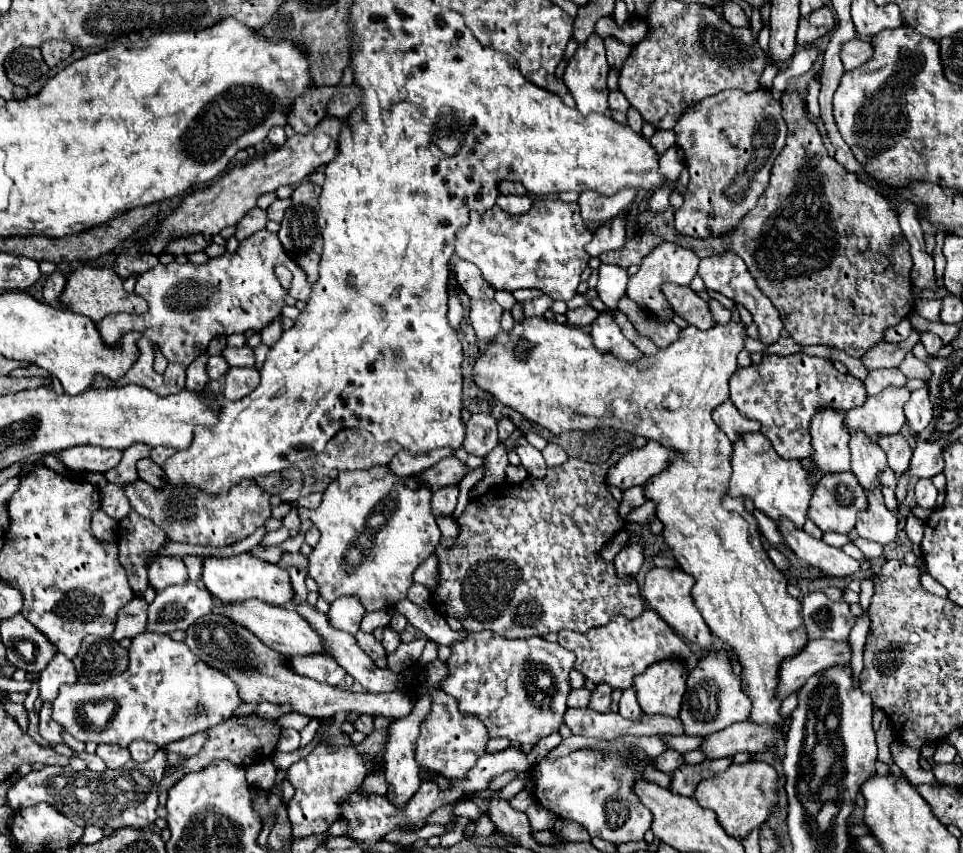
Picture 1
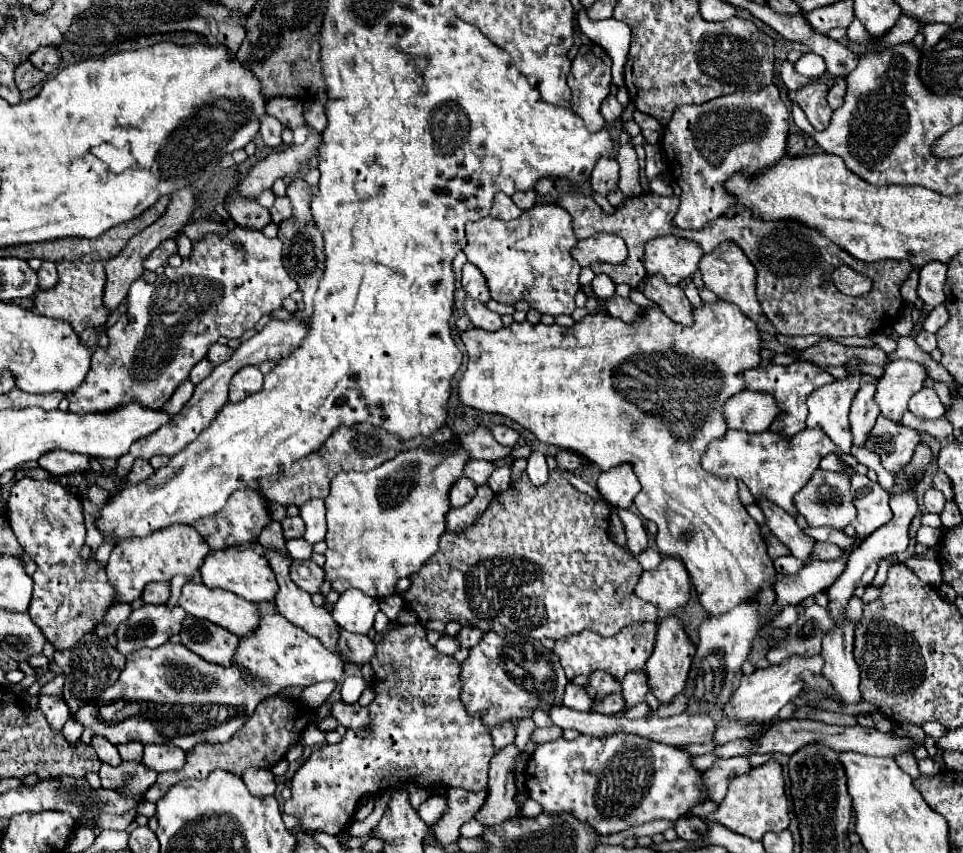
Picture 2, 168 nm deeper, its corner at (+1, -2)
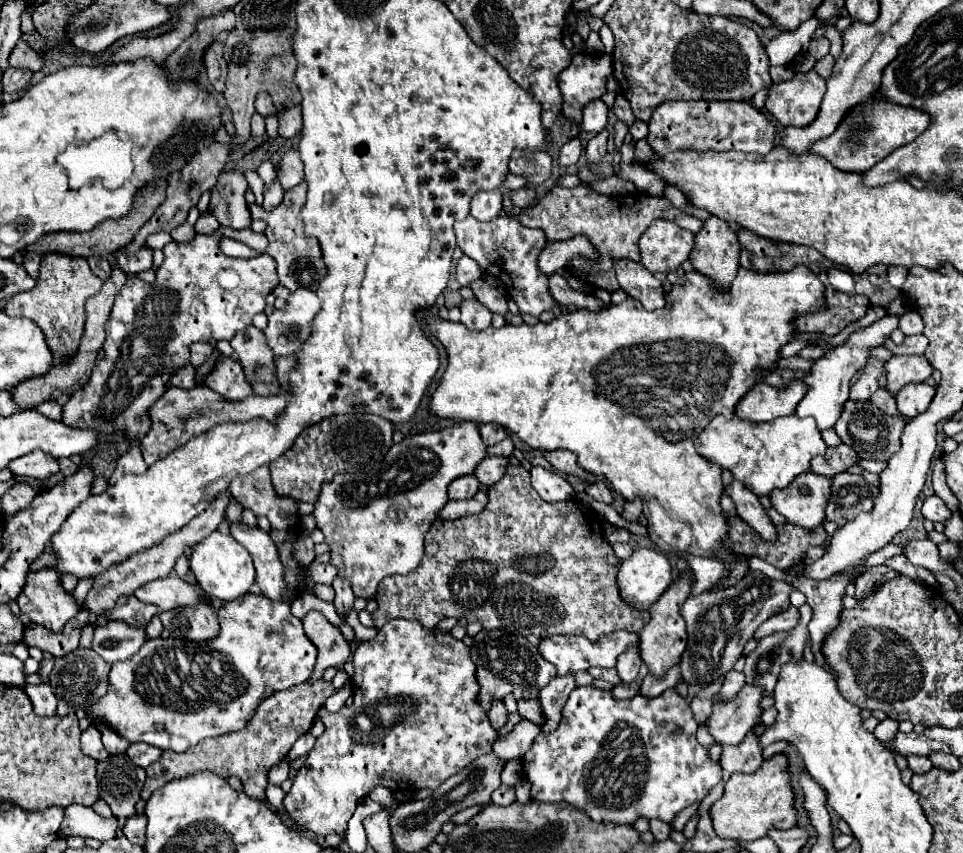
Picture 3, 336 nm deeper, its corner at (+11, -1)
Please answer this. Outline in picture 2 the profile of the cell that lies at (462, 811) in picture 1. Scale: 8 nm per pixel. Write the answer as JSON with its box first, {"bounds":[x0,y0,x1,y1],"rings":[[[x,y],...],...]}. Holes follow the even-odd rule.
{"bounds":[418,795,446,825],"rings":[[[430,795],[420,807],[418,815],[426,825],[434,825],[434,819],[440,819],[446,811],[446,797],[444,795]]]}

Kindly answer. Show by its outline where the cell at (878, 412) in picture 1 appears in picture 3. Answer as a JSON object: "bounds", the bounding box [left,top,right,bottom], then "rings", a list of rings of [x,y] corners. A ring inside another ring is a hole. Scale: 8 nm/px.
{"bounds":[886,356,932,394],"rings":[[[892,356],[886,362],[886,390],[896,394],[910,382],[924,382],[932,374],[932,366],[924,356]]]}

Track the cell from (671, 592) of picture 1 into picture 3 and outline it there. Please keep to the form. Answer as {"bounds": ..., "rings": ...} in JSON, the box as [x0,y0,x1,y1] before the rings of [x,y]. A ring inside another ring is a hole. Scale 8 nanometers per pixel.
{"bounds":[620,548,672,610],"rings":[[[636,548],[632,556],[620,564],[620,596],[638,610],[652,606],[670,584],[672,568],[662,552],[652,548]]]}

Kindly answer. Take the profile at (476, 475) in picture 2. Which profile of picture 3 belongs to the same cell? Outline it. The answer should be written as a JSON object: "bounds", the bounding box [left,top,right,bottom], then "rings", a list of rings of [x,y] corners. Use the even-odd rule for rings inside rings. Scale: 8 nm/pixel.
{"bounds":[476,456,508,486],"rings":[[[488,456],[484,458],[484,462],[480,462],[480,466],[476,468],[476,476],[484,486],[492,486],[498,480],[502,480],[504,472],[508,468],[508,458],[504,456]]]}

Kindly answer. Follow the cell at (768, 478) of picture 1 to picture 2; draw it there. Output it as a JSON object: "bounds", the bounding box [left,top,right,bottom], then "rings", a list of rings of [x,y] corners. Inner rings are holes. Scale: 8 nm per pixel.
{"bounds":[702,429,859,517],"rings":[[[806,429],[792,439],[778,437],[776,433],[762,431],[762,433],[746,433],[746,431],[726,431],[724,439],[712,441],[706,455],[702,457],[702,467],[712,471],[718,477],[734,477],[742,481],[754,499],[766,497],[768,501],[776,503],[790,515],[798,517],[798,511],[794,507],[794,495],[800,493],[814,471],[818,469],[818,463],[824,455],[835,453],[841,461],[854,467],[859,462],[851,454],[845,454],[834,447],[834,443],[820,431],[820,429]]]}

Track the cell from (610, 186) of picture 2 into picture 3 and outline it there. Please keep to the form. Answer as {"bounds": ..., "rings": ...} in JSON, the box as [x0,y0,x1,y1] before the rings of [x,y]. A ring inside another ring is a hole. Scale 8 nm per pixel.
{"bounds":[586,130,608,164],"rings":[[[602,130],[594,138],[590,138],[590,142],[586,146],[586,154],[588,154],[588,160],[592,164],[600,164],[602,162],[604,154],[606,154],[606,142],[608,142],[608,130]]]}

